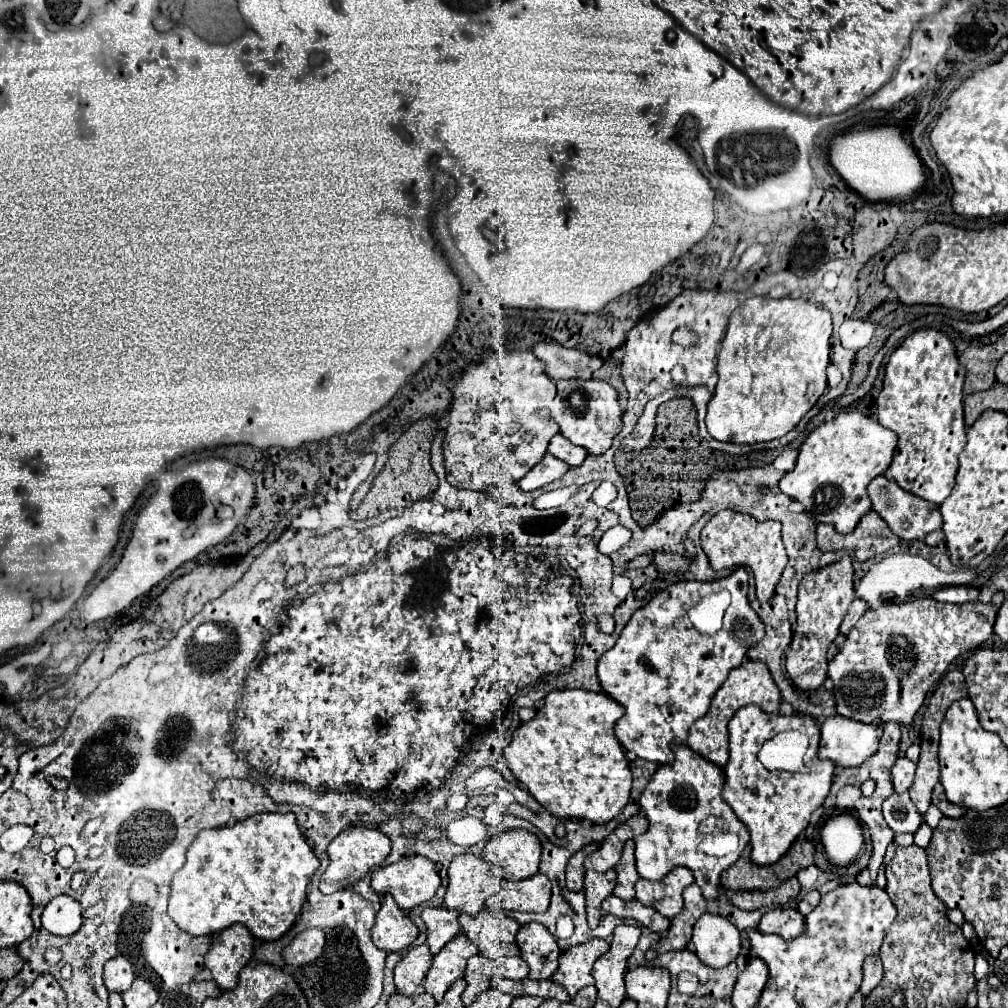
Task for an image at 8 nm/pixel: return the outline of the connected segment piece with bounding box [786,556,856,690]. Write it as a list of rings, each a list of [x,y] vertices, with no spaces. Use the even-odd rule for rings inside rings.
[[[842,556],[838,562],[814,570],[802,578],[798,584],[798,604],[796,604],[796,630],[786,656],[786,672],[800,690],[816,690],[826,680],[826,652],[838,628],[846,616],[848,606],[854,600],[854,570],[850,556]]]

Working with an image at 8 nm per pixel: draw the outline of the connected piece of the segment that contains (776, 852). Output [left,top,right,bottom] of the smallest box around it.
[722,704,836,866]

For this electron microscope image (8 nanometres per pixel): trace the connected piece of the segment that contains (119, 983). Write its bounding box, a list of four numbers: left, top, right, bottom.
[104,956,134,994]

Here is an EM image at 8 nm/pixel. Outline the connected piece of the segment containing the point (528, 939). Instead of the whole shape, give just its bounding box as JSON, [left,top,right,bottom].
[518,922,560,980]

